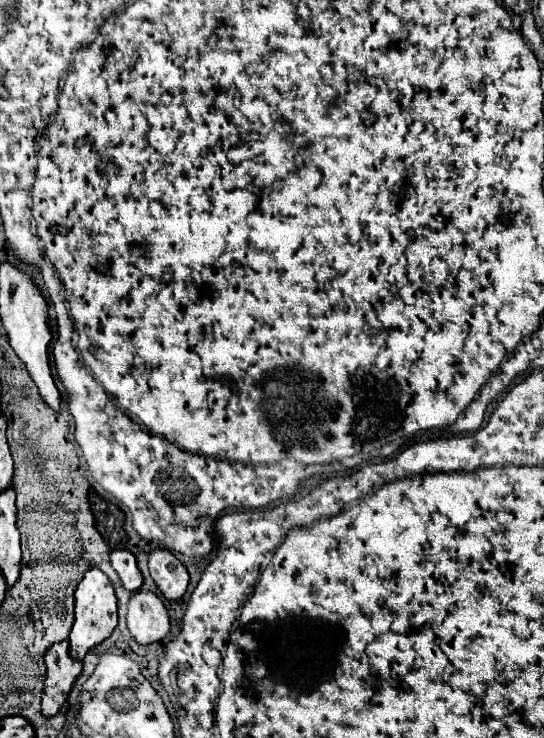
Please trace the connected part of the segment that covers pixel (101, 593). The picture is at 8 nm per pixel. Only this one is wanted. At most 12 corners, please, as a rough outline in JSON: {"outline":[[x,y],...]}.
{"outline":[[90,569],[78,583],[70,655],[82,661],[118,625],[110,581]]}

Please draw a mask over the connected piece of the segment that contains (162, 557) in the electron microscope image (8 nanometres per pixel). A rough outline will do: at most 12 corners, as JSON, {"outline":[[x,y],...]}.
{"outline":[[168,551],[150,553],[150,575],[170,601],[188,589],[186,567]]}

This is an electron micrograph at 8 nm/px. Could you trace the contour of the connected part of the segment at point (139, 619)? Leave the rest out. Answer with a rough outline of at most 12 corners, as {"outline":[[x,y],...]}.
{"outline":[[138,591],[128,605],[128,629],[142,643],[170,633],[158,595]]}

